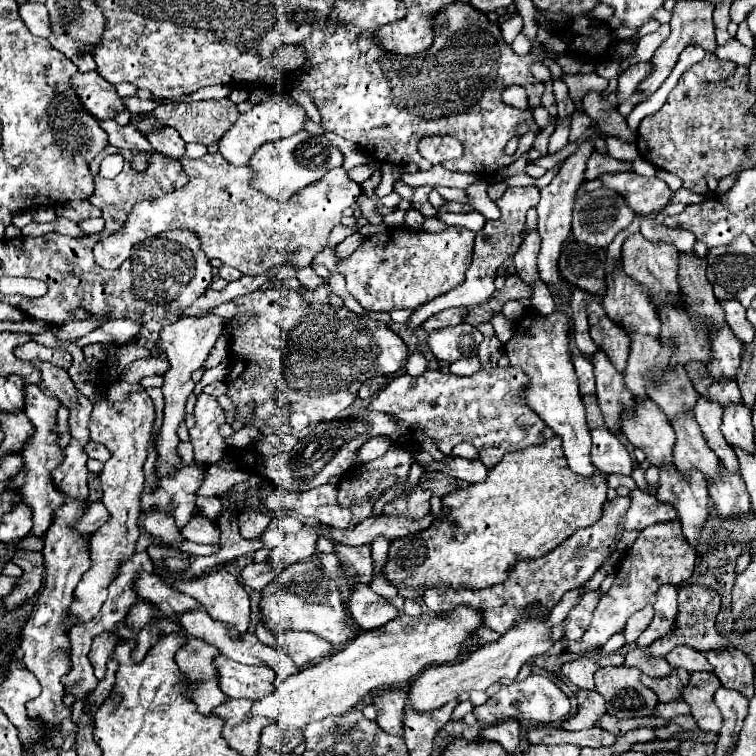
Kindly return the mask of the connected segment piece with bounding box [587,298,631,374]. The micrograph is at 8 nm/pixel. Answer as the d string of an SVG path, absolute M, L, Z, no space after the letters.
M589 298L587 302L587 312L589 312L589 328L591 328L591 338L597 344L599 350L603 350L609 358L609 362L617 368L617 372L623 374L629 358L629 336L615 326L613 320L607 318L603 306L595 300Z

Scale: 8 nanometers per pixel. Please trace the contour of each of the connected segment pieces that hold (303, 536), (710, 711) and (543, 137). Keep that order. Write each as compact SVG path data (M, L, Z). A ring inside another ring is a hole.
M305 526L303 532L299 534L285 534L285 540L269 552L271 566L283 570L291 564L311 558L315 552L315 542L317 542L317 534L311 532L309 526Z
M693 672L683 694L683 700L691 706L691 716L703 732L719 734L721 730L723 718L717 710L717 704L713 702L717 688L721 688L721 682L713 672Z
M551 123L546 128L541 129L539 134L536 136L533 147L538 150L542 156L545 156L548 154L548 143L551 135L553 134L555 130L556 124Z

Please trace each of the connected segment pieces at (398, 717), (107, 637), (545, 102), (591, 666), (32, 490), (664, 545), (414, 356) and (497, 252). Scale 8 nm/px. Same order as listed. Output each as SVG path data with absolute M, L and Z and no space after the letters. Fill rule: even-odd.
M379 690L373 698L373 704L377 706L377 724L393 736L403 736L403 690Z
M103 632L103 634L95 636L95 640L93 640L93 646L91 646L91 652L89 652L89 660L91 660L91 666L93 666L95 676L99 680L105 678L107 660L109 660L115 644L117 644L117 636L111 634L111 632Z
M549 81L545 83L545 91L541 98L541 103L543 106L546 106L548 112L552 117L557 116L557 106L555 103L555 97L553 94L553 82Z
M609 654L609 656L585 656L561 666L561 672L583 690L593 690L595 682L593 676L603 666L623 666L623 654Z
M28 385L25 387L27 394L27 402L25 402L25 416L33 422L35 432L29 436L29 442L25 442L25 472L27 472L27 482L23 484L23 488L19 490L23 496L23 502L33 510L33 534L35 536L45 536L49 524L51 524L51 516L53 510L59 508L65 502L65 494L59 490L59 486L55 486L51 472L55 468L61 466L63 462L63 450L59 448L59 434L55 432L57 428L57 410L61 408L61 402L57 402L57 398L49 398L45 394L45 390L41 390L41 386Z
M678 520L653 524L639 532L633 546L623 556L615 572L615 582L607 594L599 598L599 604L593 610L593 620L585 630L581 642L587 646L603 646L613 634L625 628L625 622L631 614L641 610L647 604L655 602L655 592L663 582L681 584L691 578L694 572L697 553L693 546L685 540ZM677 558L677 562L675 562Z
M414 352L409 356L405 369L409 375L416 377L428 370L428 362L421 353Z
M523 186L523 188L507 188L505 194L495 202L501 210L501 218L499 220L487 220L485 228L475 236L475 254L473 254L473 262L465 274L465 282L461 286L457 286L455 290L433 298L433 302L427 302L425 306L413 310L413 314L407 320L407 328L417 328L421 326L427 318L431 318L433 314L447 310L447 308L457 308L457 306L473 306L473 304L481 304L487 302L493 292L495 292L495 276L497 276L497 268L517 252L521 240L523 240L523 226L525 226L525 214L531 206L537 206L537 198L539 198L539 188L535 186Z

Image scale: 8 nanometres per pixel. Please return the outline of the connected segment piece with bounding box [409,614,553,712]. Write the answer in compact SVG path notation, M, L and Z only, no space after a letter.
M523 616L517 620L517 626L513 630L507 630L497 642L483 644L475 652L471 652L465 660L453 662L453 664L437 664L429 666L417 680L411 682L409 690L409 704L419 710L435 710L451 700L455 700L461 692L471 690L487 690L491 684L499 682L501 678L515 678L521 670L521 664L529 662L529 658L545 654L553 646L549 628L543 624L543 616Z

